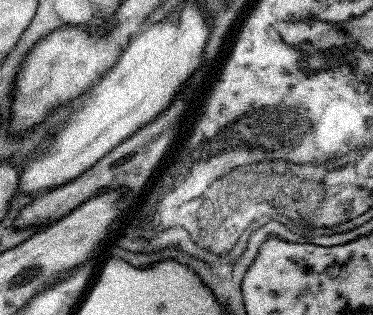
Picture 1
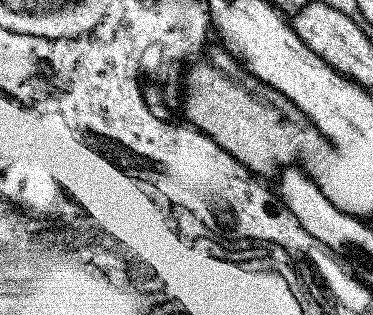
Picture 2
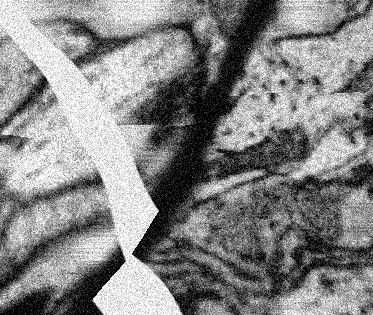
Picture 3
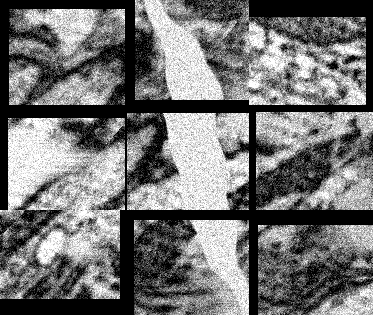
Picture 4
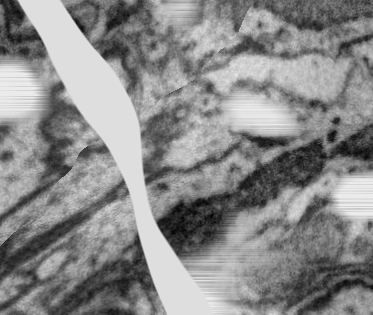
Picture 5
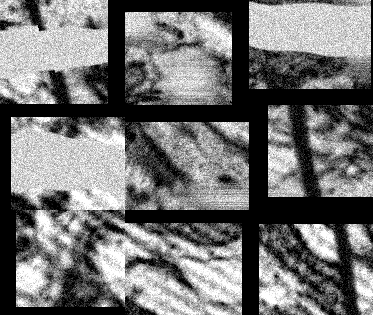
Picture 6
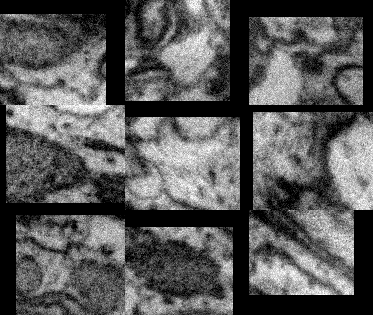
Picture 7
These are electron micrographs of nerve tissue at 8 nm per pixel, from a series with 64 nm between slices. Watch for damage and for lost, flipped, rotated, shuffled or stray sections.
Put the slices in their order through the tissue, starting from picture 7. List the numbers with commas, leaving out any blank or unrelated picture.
7, 6, 5, 4, 3, 2, 1

